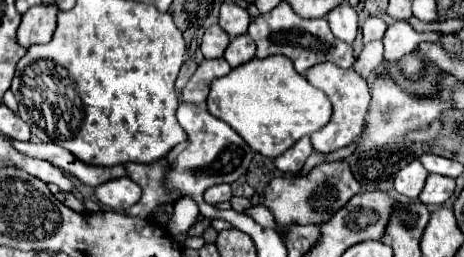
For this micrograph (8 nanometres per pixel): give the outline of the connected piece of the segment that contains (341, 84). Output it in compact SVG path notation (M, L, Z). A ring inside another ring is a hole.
M322 63L322 65L310 67L306 71L306 79L314 87L322 89L334 107L334 113L332 113L332 119L328 121L328 125L310 137L314 149L320 153L330 153L330 151L350 145L358 137L358 133L362 133L362 125L366 123L366 109L370 103L370 89L366 85L366 79L362 75L358 75L354 69L342 69L334 63Z

